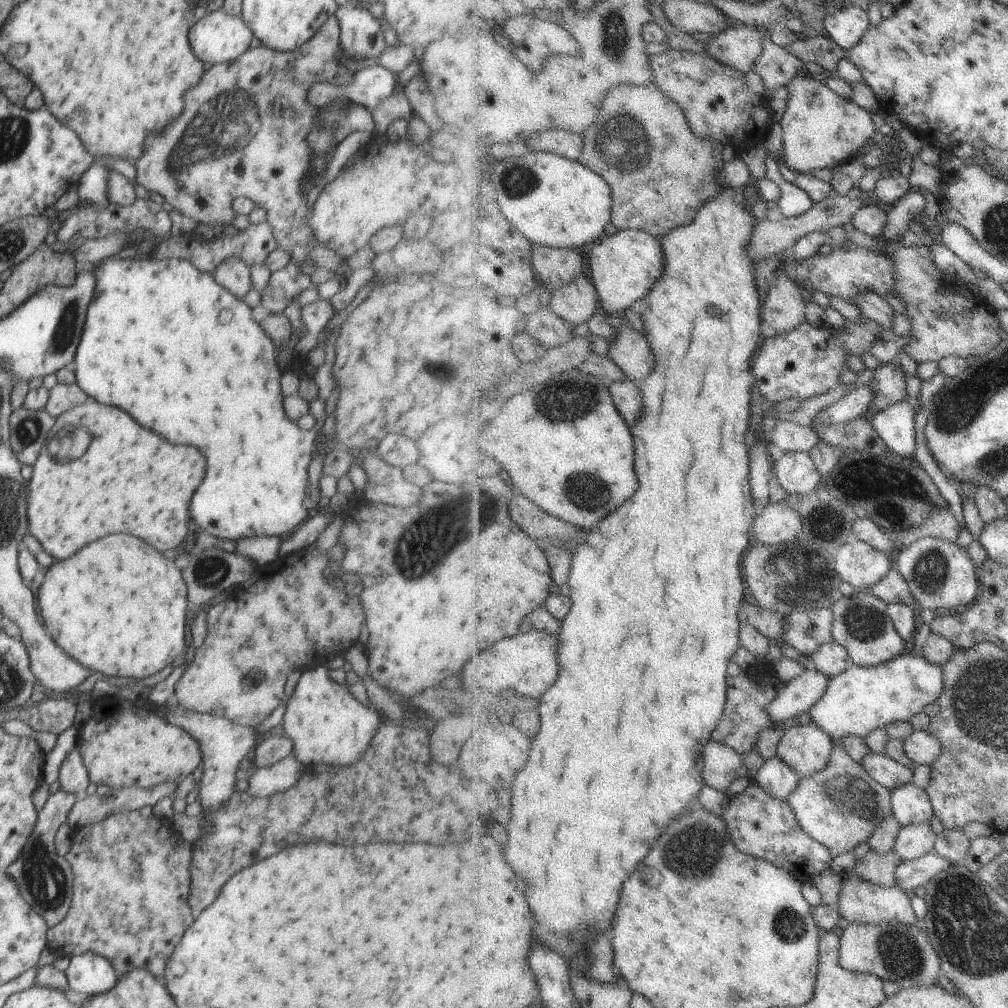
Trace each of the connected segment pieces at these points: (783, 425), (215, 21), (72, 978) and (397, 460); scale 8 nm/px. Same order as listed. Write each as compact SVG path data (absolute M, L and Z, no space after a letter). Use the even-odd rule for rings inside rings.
M790 421L778 422L768 437L785 453L803 451L811 454L822 440L814 426L802 426Z
M219 9L208 14L208 16L204 16L200 22L196 22L190 28L188 36L190 36L190 44L192 44L194 54L202 62L216 64L237 60L238 56L250 48L254 34L240 17L228 15L223 9Z
M92 952L70 958L70 966L65 976L69 989L86 996L108 992L118 980L118 973L110 960Z
M388 434L384 437L375 450L388 465L401 469L414 464L418 460L418 454L420 454L416 442L412 442L404 436L396 436L396 434Z

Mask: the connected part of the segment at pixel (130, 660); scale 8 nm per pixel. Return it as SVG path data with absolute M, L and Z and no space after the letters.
M114 534L46 570L38 606L47 632L89 673L144 679L186 651L188 596L180 570L146 542Z

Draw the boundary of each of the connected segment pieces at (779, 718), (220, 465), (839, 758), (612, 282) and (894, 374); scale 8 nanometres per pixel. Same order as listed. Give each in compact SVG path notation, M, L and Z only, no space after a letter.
M811 667L807 672L787 684L777 700L770 704L769 714L774 724L781 725L786 720L798 718L811 711L830 690L833 678Z
M151 255L134 260L130 257L116 256L102 260L94 272L96 272L94 274L96 276L94 300L90 300L86 324L84 324L80 344L71 365L76 375L77 386L82 392L86 392L87 397L94 398L98 402L104 402L104 404L110 404L110 406L118 406L118 408L130 412L130 416L134 416L134 420L138 420L138 424L162 434L168 442L172 442L172 444L192 444L206 456L208 470L206 470L206 476L204 476L200 488L196 490L196 494L192 498L192 504L190 504L190 516L194 518L194 522L200 528L208 530L214 536L220 536L224 539L232 538L234 541L257 539L262 534L279 538L283 534L288 534L288 532L293 533L312 511L307 501L308 466L315 446L314 438L316 438L318 430L304 432L306 430L301 430L294 422L288 420L288 416L284 412L284 404L282 404L284 398L282 398L282 388L280 388L280 376L283 376L283 374L280 374L280 370L276 366L278 363L276 362L275 345L260 324L252 320L252 310L248 304L244 299L233 296L226 288L218 284L209 273L197 269L192 262L186 261L184 258L158 258Z
M840 742L836 744L833 759L826 770L802 779L789 804L794 808L802 828L815 840L828 846L834 857L854 851L864 842L870 844L874 832L882 827L882 820L894 815L892 790L873 778Z
M642 229L618 231L616 235L604 237L596 244L589 264L593 280L600 293L602 311L609 315L622 316L633 309L640 298L647 299L666 270L666 252L662 238Z
M904 355L884 364L870 383L877 398L871 405L869 412L862 418L873 423L882 412L911 399L908 394L909 375L911 375L911 364Z

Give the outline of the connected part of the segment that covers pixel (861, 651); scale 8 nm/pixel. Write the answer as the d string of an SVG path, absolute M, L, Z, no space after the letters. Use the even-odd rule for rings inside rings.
M858 590L851 597L833 594L827 602L834 609L834 640L848 648L855 665L880 666L906 652L906 640L898 632L886 600L866 590Z

